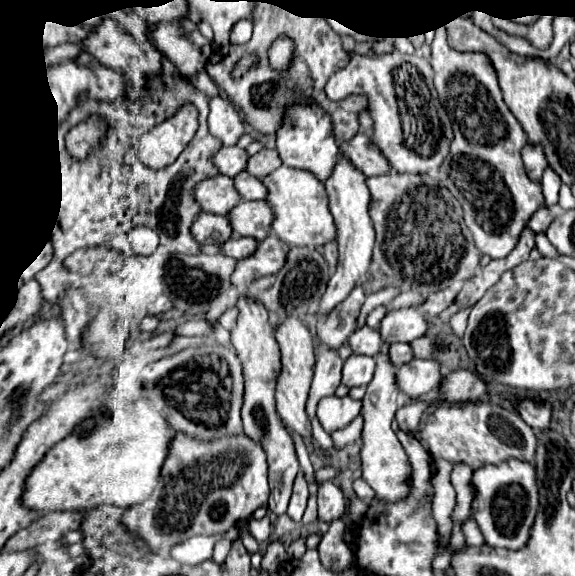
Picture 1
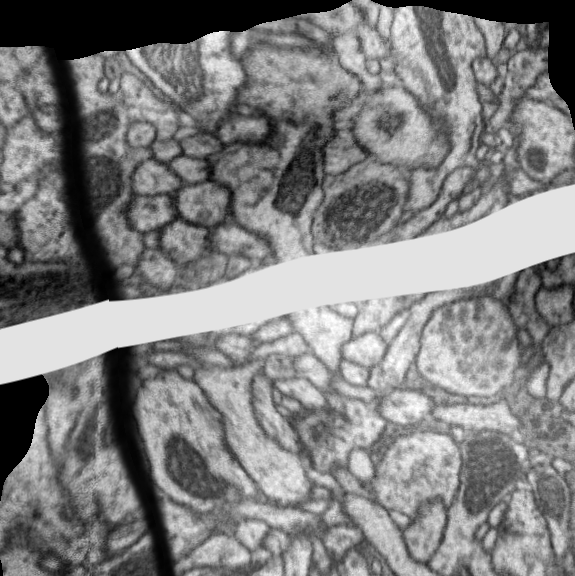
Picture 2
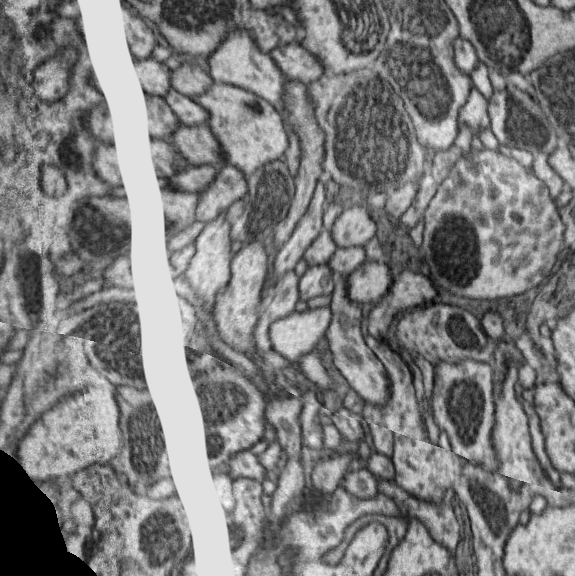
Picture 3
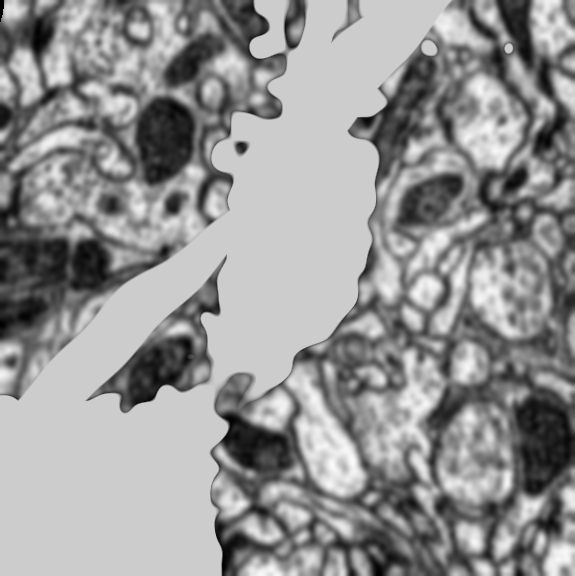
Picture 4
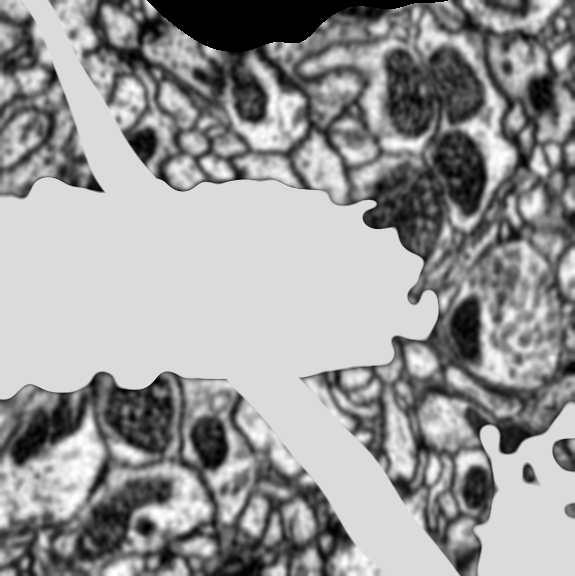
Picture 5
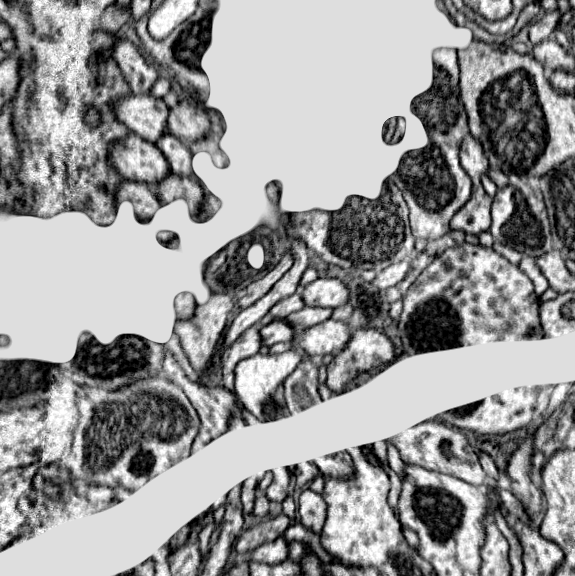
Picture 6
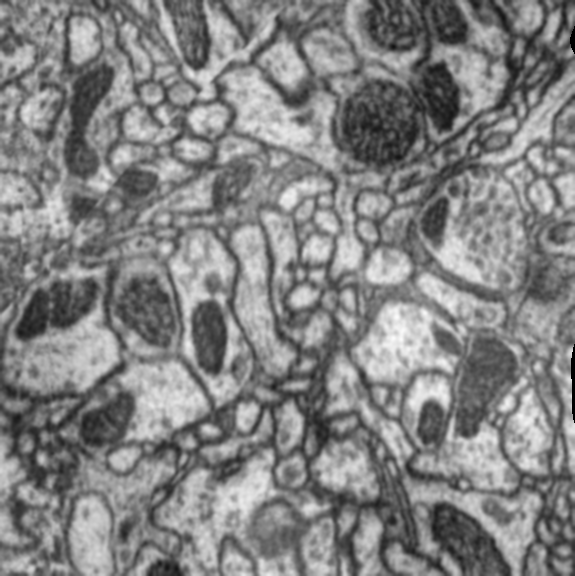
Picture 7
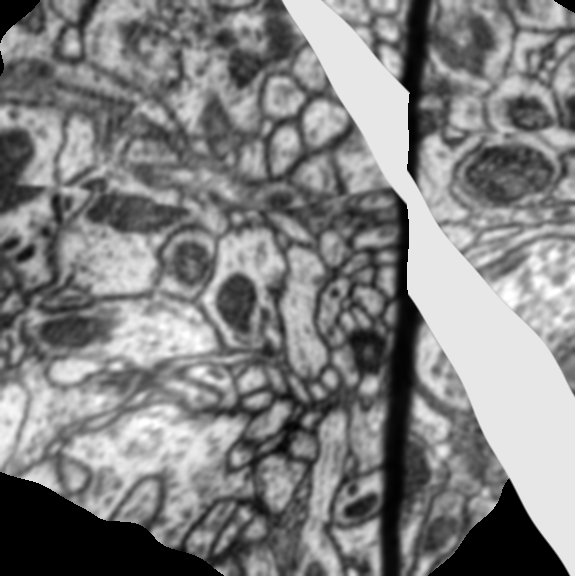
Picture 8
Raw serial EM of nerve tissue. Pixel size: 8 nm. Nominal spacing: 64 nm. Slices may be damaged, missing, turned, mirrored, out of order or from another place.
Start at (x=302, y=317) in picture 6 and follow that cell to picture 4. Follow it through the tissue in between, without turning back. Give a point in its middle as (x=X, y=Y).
(x=413, y=321)

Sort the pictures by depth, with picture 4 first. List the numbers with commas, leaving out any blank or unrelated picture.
4, 2, 8, 7, 5, 1, 3, 6

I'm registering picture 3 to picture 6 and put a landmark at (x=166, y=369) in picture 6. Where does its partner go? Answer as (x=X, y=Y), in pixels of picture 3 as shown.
(x=190, y=339)

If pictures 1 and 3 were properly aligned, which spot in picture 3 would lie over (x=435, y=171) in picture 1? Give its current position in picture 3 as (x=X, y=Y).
(x=381, y=64)

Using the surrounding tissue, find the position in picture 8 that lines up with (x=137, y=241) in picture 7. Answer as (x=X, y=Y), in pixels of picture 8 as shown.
(x=180, y=196)

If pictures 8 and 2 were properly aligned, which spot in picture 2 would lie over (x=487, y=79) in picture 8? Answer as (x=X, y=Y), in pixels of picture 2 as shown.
(x=334, y=106)

